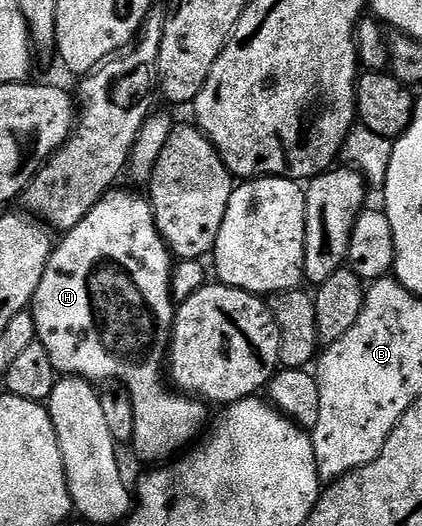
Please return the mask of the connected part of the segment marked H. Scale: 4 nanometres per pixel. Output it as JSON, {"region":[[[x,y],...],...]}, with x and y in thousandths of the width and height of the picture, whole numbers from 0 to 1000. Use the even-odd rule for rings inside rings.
{"region":[[[282,363],[251,365],[230,384],[230,392],[220,392],[220,399],[211,399],[211,407],[201,407],[201,414],[192,414],[192,422],[182,422],[182,430],[173,430],[168,439],[147,451],[149,458],[142,464],[137,458],[128,466],[116,498],[107,506],[107,521],[97,521],[97,536],[88,542],[88,551],[73,568],[69,591],[76,597],[78,612],[85,614],[88,652],[107,658],[107,665],[116,665],[116,681],[126,688],[133,709],[149,715],[187,715],[197,722],[218,726],[263,722],[254,726],[270,726],[280,736],[301,740],[301,747],[310,751],[315,787],[320,789],[315,850],[320,850],[320,859],[334,873],[351,875],[358,886],[367,886],[379,878],[403,876],[417,863],[431,861],[436,854],[460,846],[474,835],[476,823],[495,806],[495,797],[491,798],[493,770],[479,759],[408,741],[391,721],[391,694],[400,684],[405,624],[415,618],[415,589],[419,584],[405,565],[410,489],[403,471],[386,462],[382,445],[367,428],[367,409],[358,397],[355,378],[346,371],[327,373],[320,365]]]}

